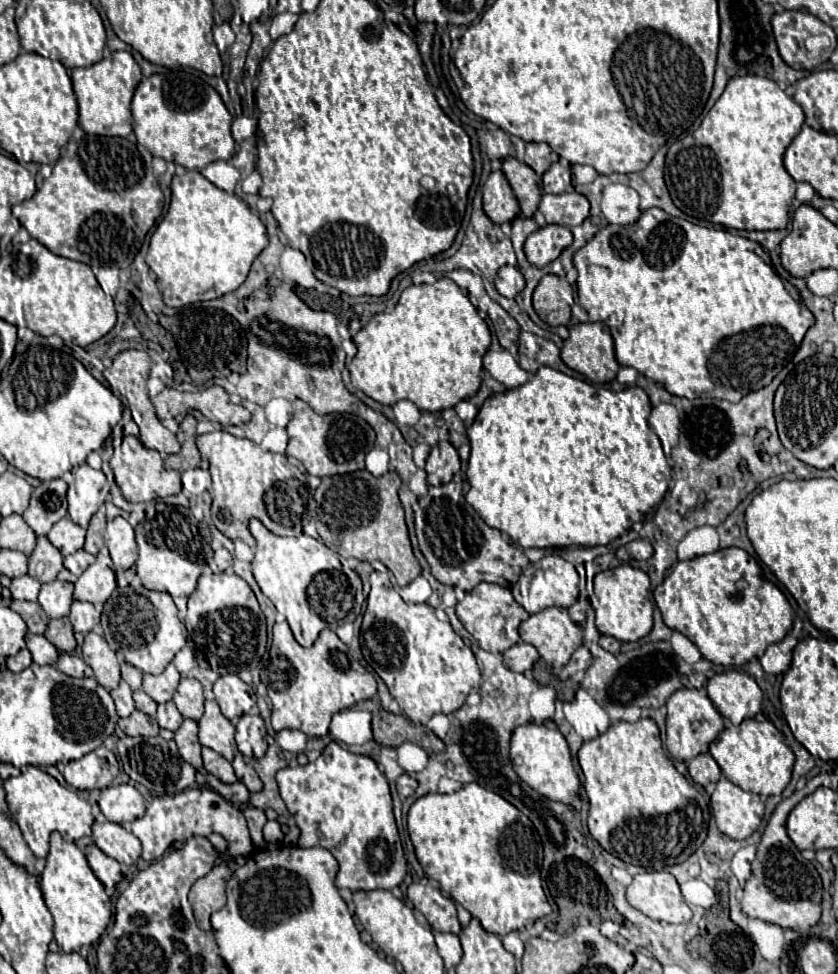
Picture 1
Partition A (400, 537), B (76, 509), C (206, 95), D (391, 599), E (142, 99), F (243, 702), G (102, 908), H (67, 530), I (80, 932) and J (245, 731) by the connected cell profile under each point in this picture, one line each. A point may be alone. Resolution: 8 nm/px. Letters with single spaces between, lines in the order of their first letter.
A
B
C E
D
F
G I
H
J

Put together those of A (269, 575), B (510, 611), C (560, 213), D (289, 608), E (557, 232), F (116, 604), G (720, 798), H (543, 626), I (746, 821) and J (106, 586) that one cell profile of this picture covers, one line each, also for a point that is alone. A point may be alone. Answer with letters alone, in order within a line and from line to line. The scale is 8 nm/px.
A D
B
C
E
F
G I
H
J

